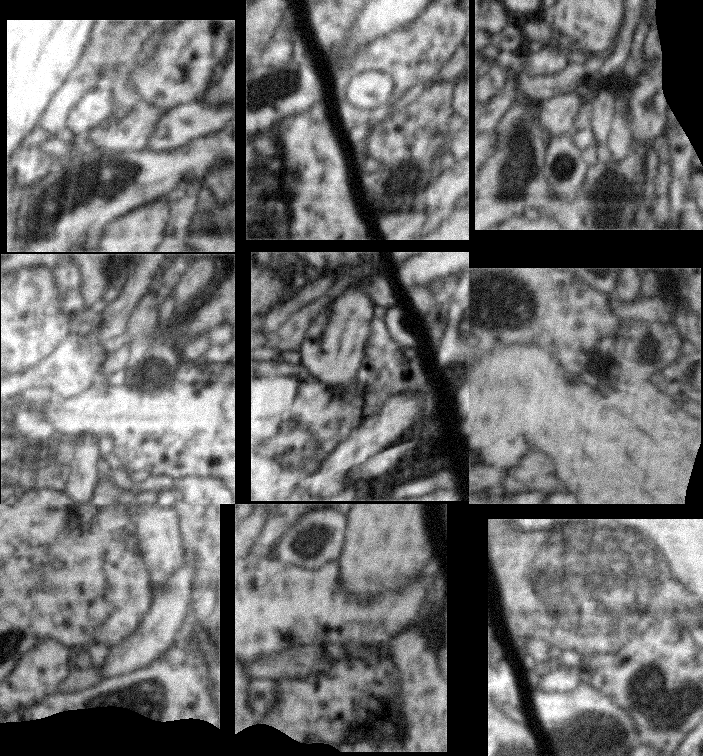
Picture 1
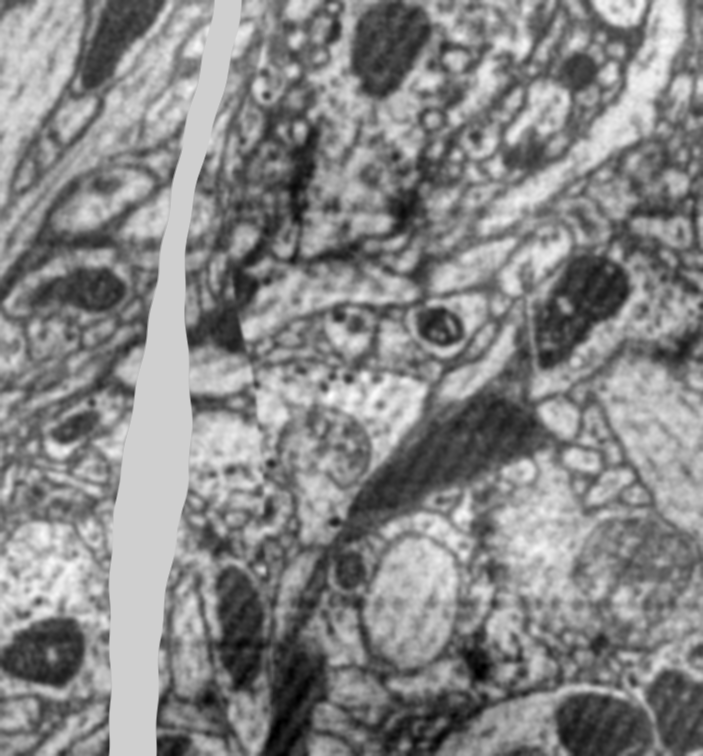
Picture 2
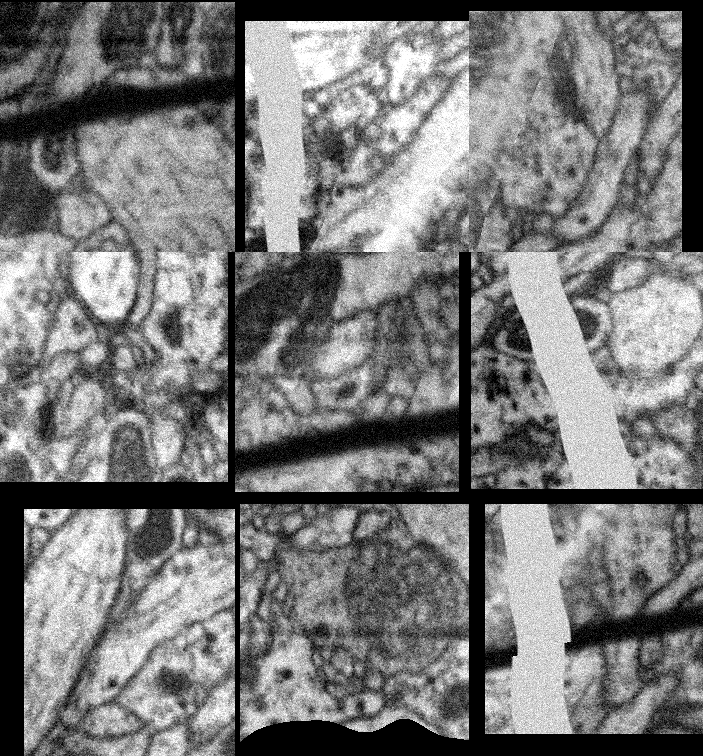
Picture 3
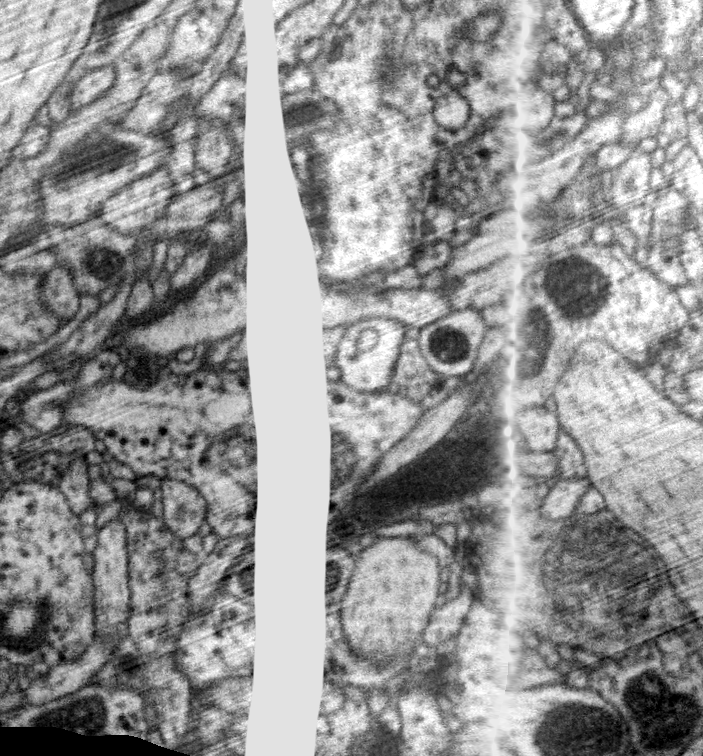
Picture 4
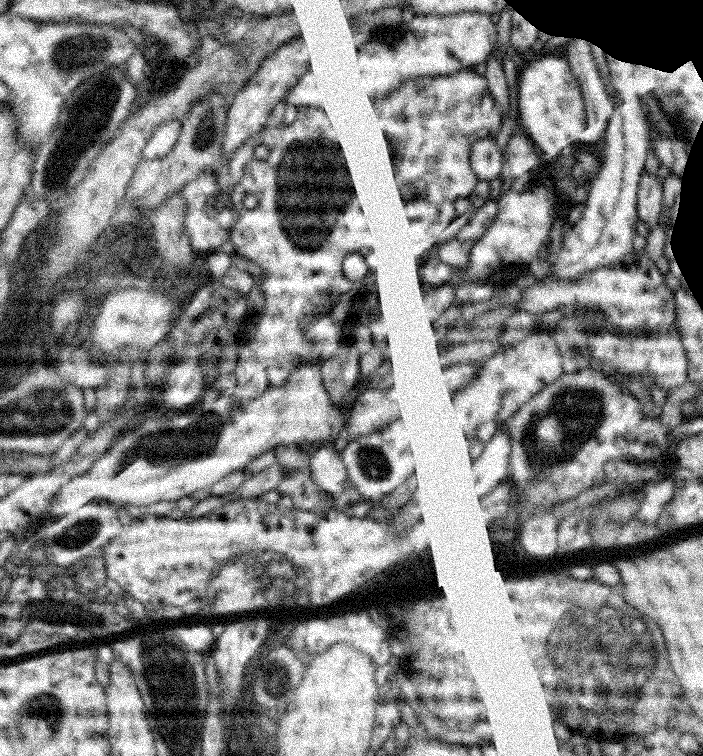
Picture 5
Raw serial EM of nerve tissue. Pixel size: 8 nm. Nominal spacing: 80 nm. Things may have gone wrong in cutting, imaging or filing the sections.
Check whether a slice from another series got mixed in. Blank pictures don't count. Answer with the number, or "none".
none

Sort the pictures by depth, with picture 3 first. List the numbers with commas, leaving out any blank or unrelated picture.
3, 1, 4, 2, 5

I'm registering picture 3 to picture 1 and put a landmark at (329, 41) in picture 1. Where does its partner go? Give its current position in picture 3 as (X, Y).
(411, 144)

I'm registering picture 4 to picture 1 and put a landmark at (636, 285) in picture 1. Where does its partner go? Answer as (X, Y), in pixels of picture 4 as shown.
(702, 279)

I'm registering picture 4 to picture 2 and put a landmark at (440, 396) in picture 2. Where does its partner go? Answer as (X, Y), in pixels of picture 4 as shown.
(440, 412)

